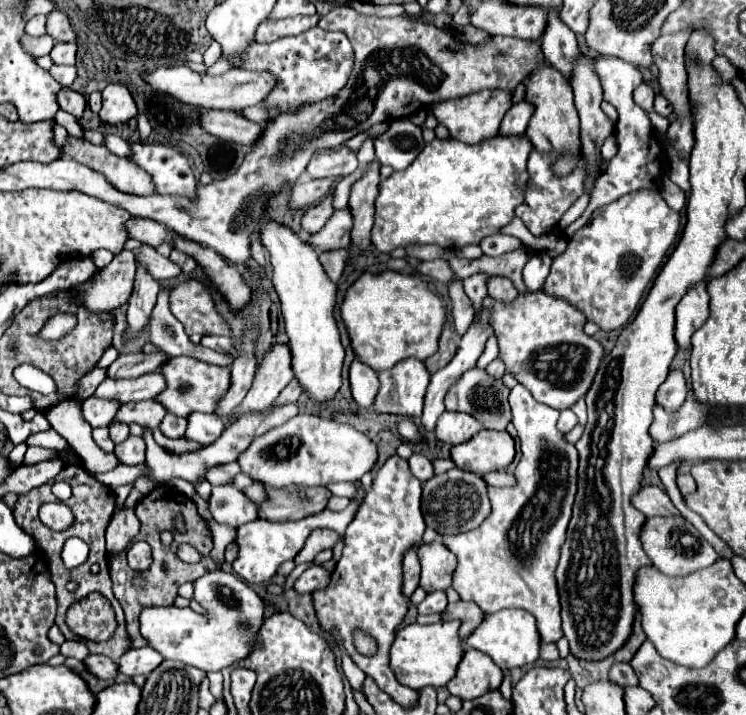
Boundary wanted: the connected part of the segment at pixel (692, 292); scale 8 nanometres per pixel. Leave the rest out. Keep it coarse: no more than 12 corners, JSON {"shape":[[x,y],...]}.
{"shape":[[703,280],[675,308],[675,340],[691,346],[691,334],[709,318]]}

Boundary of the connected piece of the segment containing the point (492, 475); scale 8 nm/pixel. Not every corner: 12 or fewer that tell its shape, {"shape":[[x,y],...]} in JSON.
{"shape":[[489,472],[481,478],[489,486],[515,484],[509,472]]}

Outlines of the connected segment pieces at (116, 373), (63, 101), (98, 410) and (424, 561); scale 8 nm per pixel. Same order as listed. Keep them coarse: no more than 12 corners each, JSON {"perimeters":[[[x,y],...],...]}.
{"perimeters":[[[163,352],[119,354],[107,378],[137,378],[159,370]],[[61,88],[57,94],[59,108],[83,116],[85,98],[71,90]],[[87,398],[81,416],[93,428],[109,426],[119,402]],[[441,540],[421,544],[421,588],[447,590],[457,558]]]}

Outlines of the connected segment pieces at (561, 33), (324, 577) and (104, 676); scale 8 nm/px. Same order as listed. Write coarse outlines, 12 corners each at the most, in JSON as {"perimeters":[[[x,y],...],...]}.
{"perimeters":[[[549,12],[541,36],[545,60],[571,80],[579,48],[575,34]],[[321,566],[307,568],[295,582],[299,594],[325,588],[329,572]],[[87,656],[87,670],[99,680],[117,676],[117,664],[107,656]]]}

